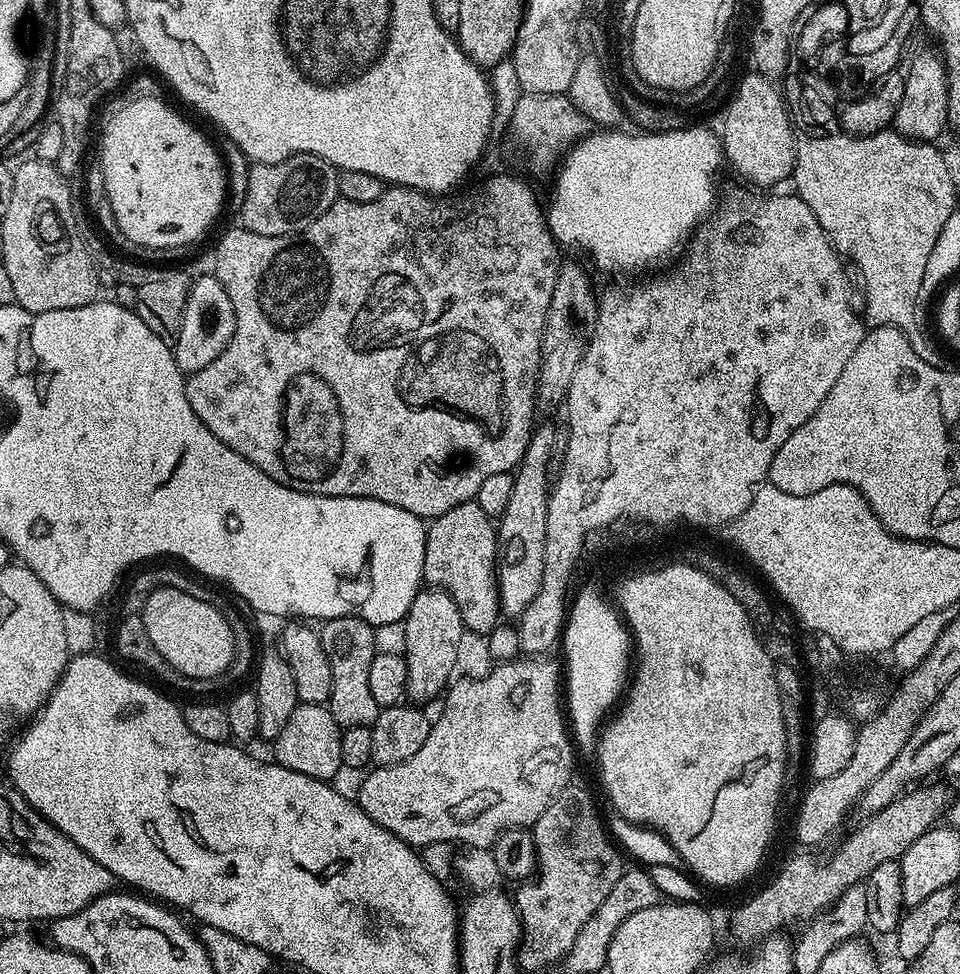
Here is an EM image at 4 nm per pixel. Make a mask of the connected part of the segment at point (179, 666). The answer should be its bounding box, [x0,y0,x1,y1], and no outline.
[142,588,237,680]

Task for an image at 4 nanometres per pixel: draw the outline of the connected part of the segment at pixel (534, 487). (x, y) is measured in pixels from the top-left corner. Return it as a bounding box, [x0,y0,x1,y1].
[496,424,558,618]

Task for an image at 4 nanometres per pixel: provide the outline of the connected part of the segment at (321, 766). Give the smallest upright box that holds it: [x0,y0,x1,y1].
[274,704,342,781]

